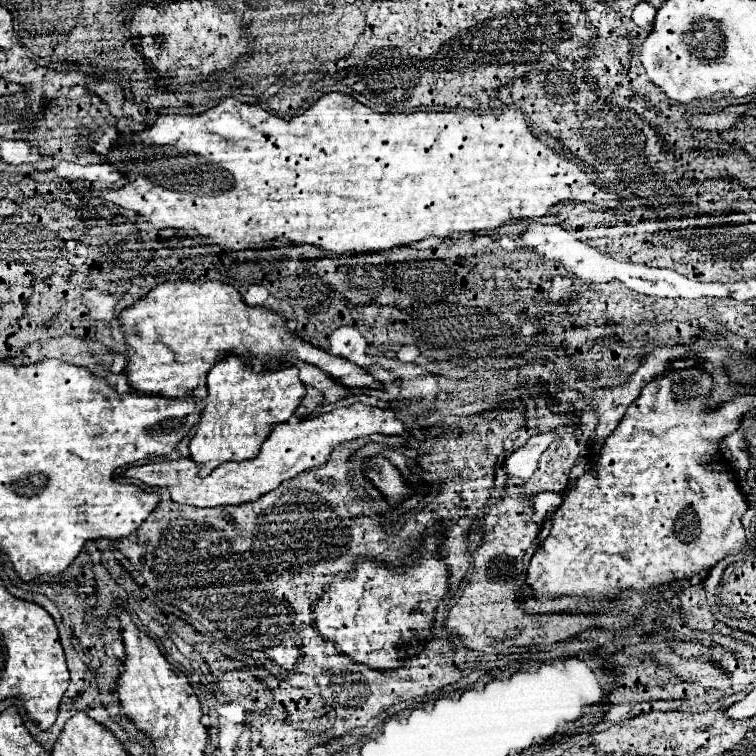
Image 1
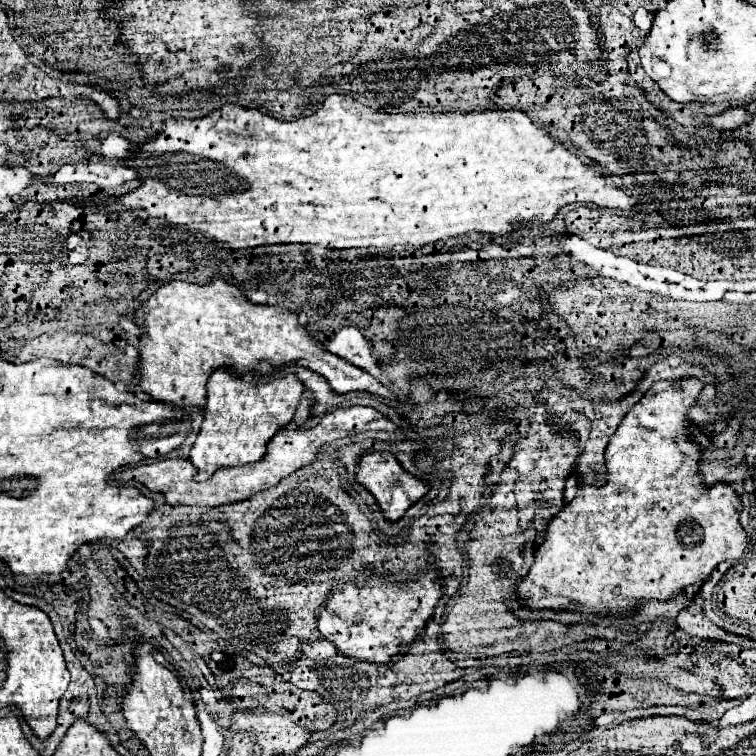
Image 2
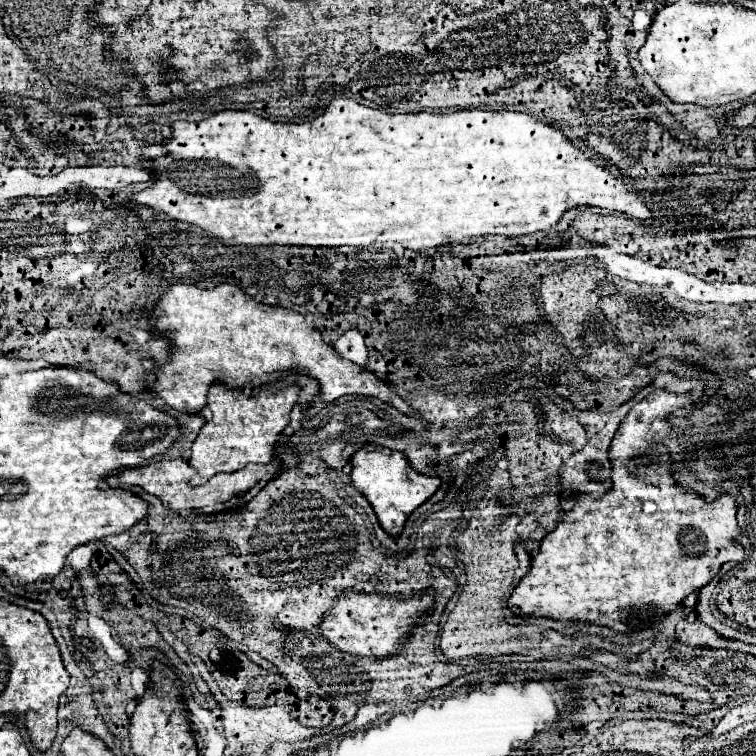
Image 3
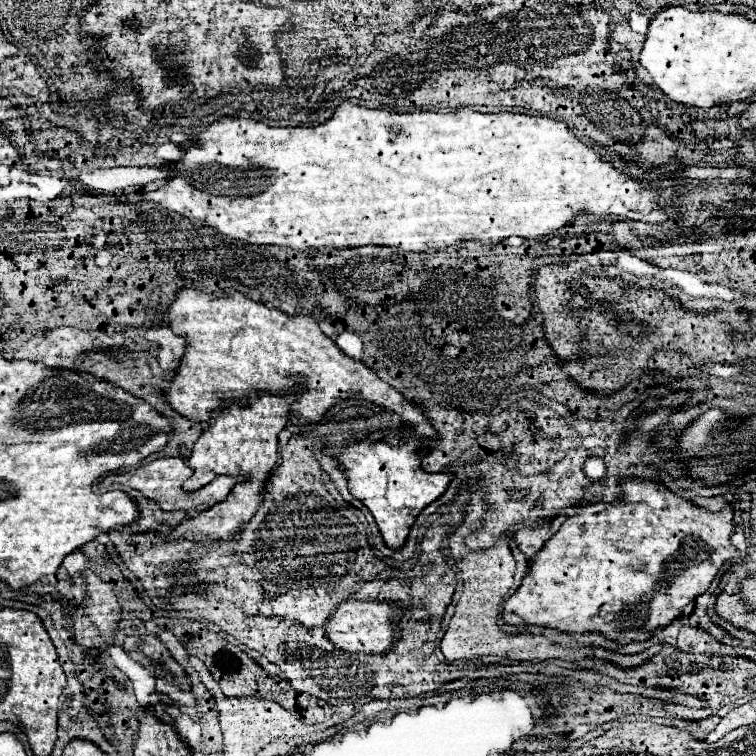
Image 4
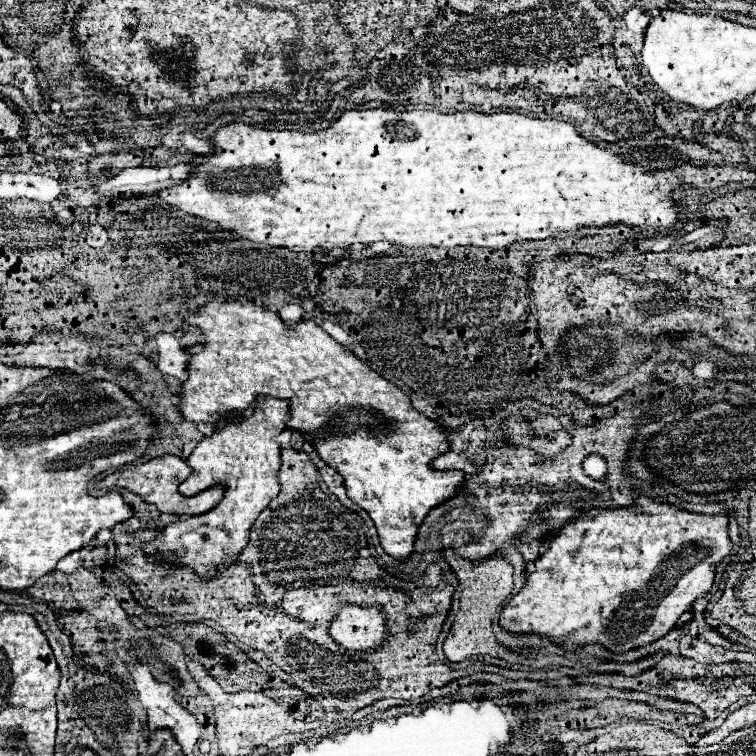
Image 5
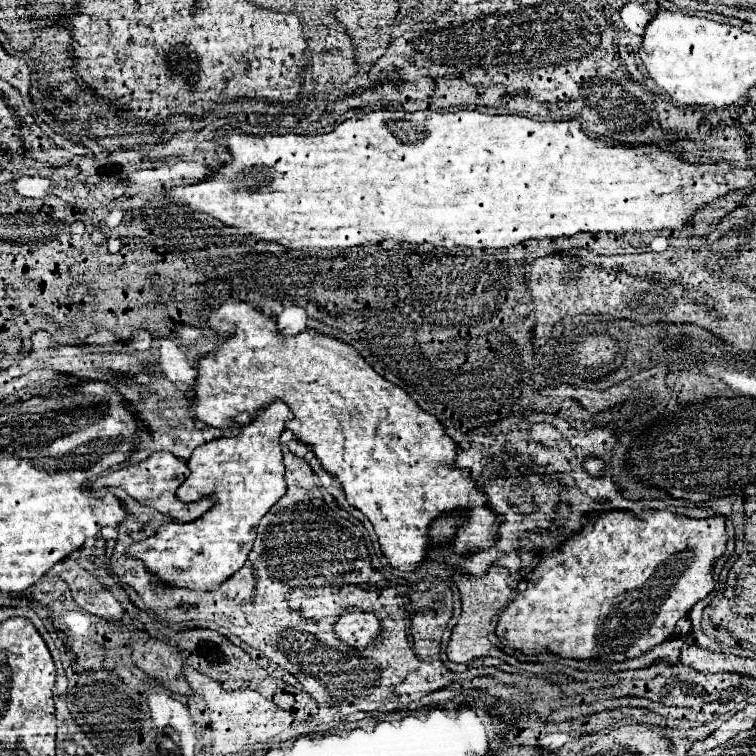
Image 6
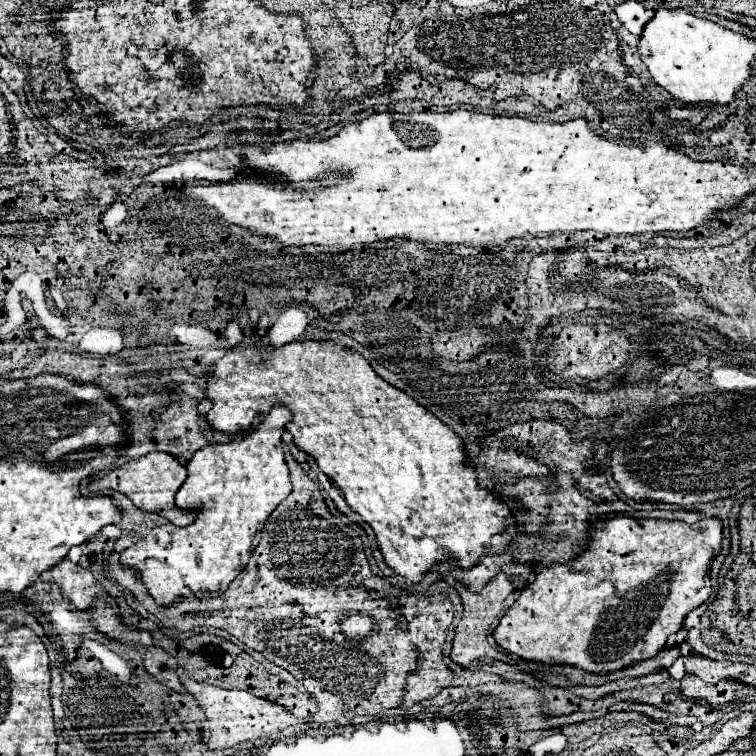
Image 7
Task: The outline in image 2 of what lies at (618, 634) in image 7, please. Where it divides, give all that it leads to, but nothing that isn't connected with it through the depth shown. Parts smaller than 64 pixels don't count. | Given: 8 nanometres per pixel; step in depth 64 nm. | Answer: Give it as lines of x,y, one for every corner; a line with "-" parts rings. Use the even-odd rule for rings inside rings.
688,378
676,384
670,382
656,382
646,396
634,404
634,408
624,416
622,424
618,426
616,434
610,438
608,448
606,448
606,468
608,468
608,484
602,488
596,486
580,486
578,494
572,502
568,502
562,512
550,522
548,526
548,534
544,536
544,544
536,550
534,554
534,564
528,570
528,574
522,578
522,582
516,586
516,596
518,600
524,600
528,610
578,610
578,612
586,612
586,614
602,614
602,616
628,616
632,614
636,608
636,604
632,604
632,600
672,600
674,596
678,596
680,592
684,592
686,586
692,586
696,582
706,582
712,574
712,570
724,562
724,560
738,560
744,554
746,548
746,532
740,526
738,518
742,512
742,502
738,498
738,494
732,490
730,484
714,484
712,488
706,488
702,484
702,476
696,474
696,458
700,456
700,452
696,450
696,444
692,444
688,440
688,430
692,428
692,424
686,420
686,412
690,410
690,406
694,406
696,396
700,394
704,384
700,384
700,380
696,378

